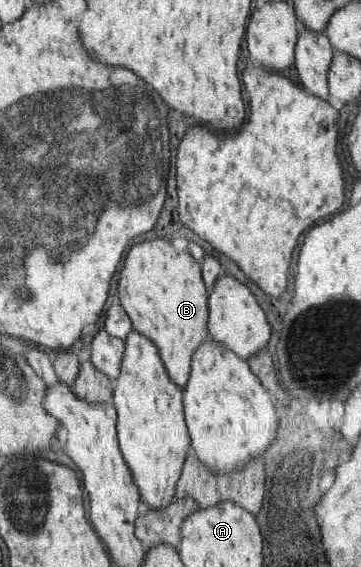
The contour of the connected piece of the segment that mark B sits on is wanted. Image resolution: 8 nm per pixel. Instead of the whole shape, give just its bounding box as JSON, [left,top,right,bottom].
[117,239,210,388]

